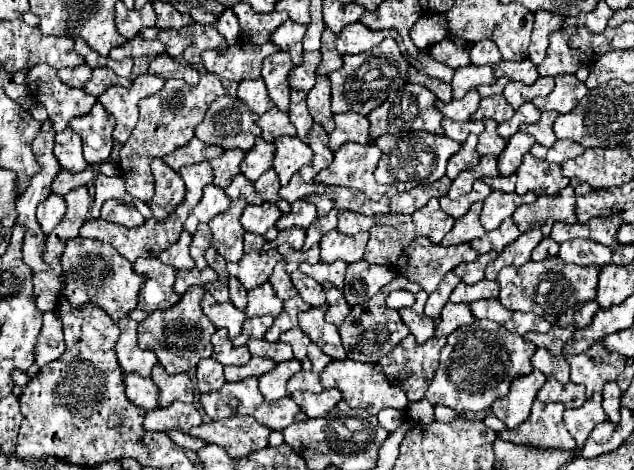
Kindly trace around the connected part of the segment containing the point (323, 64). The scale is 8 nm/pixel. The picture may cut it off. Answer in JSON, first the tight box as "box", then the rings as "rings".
{"box":[318,27,342,75],"rings":[[[326,27],[322,33],[322,47],[320,47],[322,61],[318,65],[318,75],[328,75],[342,67],[342,55],[336,51],[334,41],[336,41],[336,35]]]}

